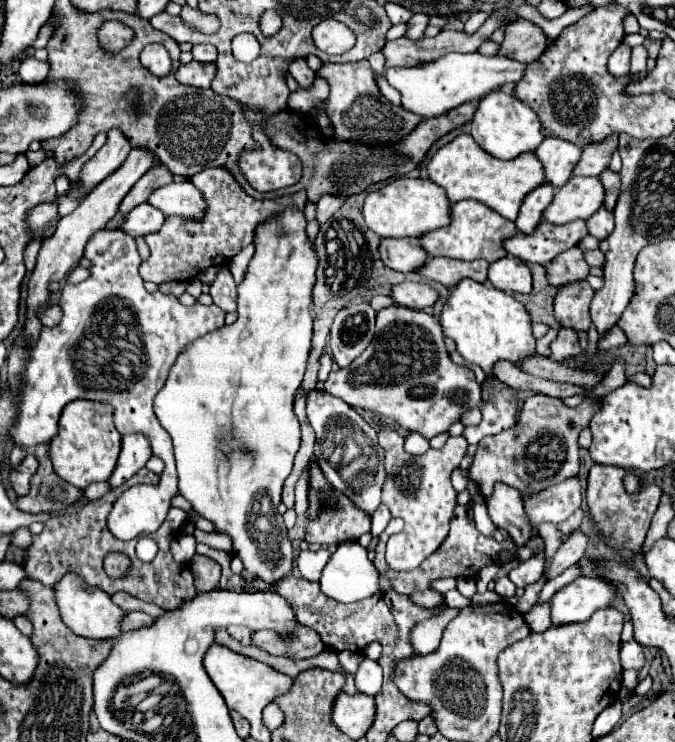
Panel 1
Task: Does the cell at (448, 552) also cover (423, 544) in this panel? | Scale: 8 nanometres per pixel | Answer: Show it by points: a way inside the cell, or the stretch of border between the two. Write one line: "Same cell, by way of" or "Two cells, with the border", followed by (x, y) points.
Two cells, with the border (394, 571), (414, 571), (418, 566), (421, 566), (421, 563), (437, 551), (446, 539), (446, 536), (448, 536), (453, 515), (456, 513)

